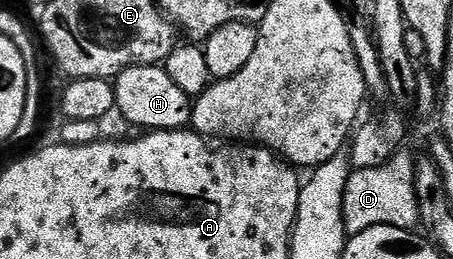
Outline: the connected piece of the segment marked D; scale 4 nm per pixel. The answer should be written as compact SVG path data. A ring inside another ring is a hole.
M396 152L388 162L369 170L353 169L344 189L344 228L349 235L366 232L375 226L393 226L412 230L420 222L419 204L416 200L416 162L408 154Z

